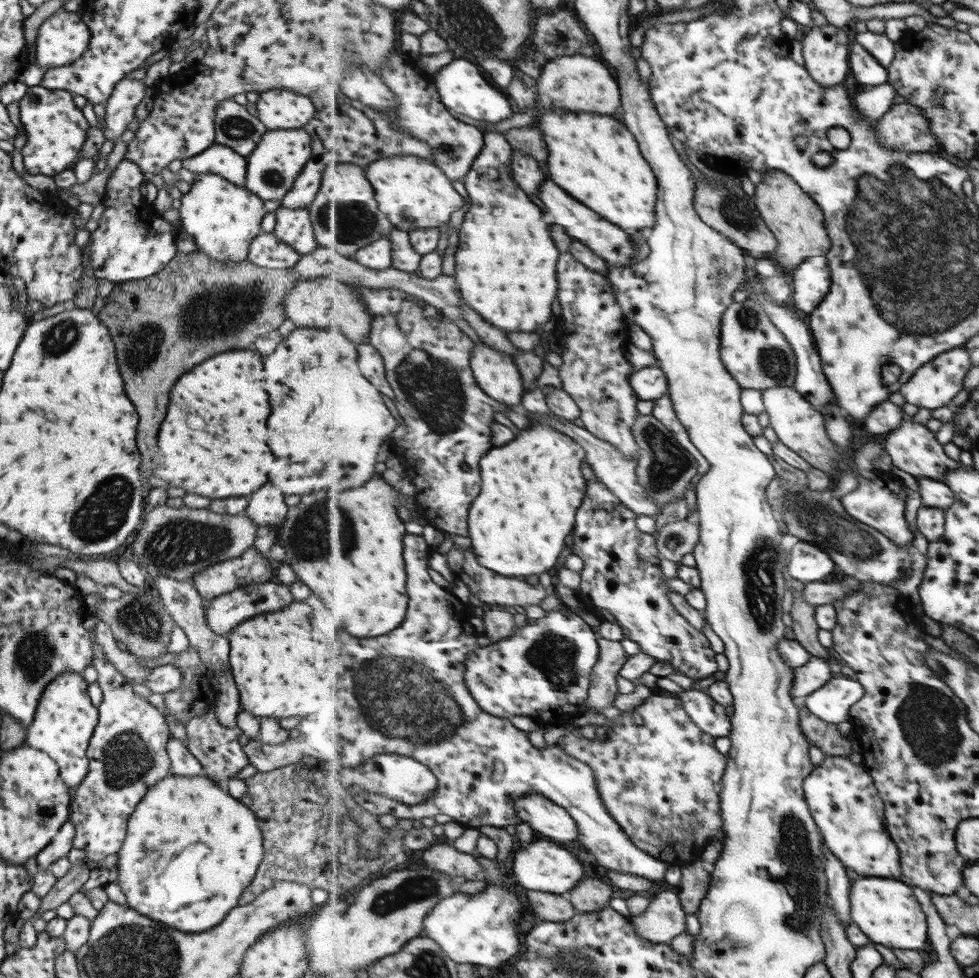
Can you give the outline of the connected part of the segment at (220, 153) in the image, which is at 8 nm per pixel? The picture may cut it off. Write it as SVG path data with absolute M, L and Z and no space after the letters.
M215 142L201 154L181 161L181 168L193 175L215 174L235 186L244 187L245 184L245 157Z

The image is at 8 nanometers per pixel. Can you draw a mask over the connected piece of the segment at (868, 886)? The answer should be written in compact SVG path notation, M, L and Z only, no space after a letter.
M859 877L852 881L850 892L852 920L869 936L871 942L890 949L921 951L930 942L928 922L921 903L911 886L900 879Z

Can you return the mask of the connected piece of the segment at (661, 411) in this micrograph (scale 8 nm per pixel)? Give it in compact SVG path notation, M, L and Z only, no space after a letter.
M666 394L663 398L656 401L652 415L665 424L665 427L675 434L676 439L699 461L699 474L704 475L707 473L710 469L710 462L701 454L701 451L690 439L688 431L676 413L670 394Z

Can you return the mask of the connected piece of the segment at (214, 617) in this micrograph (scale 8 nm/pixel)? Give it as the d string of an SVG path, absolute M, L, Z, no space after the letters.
M269 580L264 583L249 583L242 587L237 587L231 592L212 598L207 607L203 607L204 619L207 621L207 628L214 634L225 636L239 622L243 622L252 616L261 614L261 612L269 612L269 610L279 610L283 606L287 606L291 602L291 593L289 586L280 582Z

